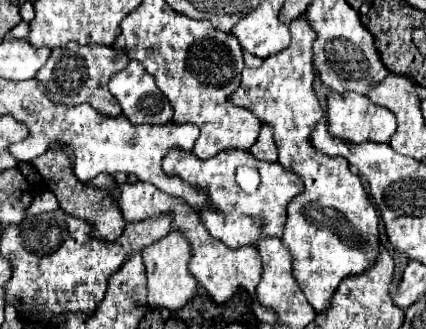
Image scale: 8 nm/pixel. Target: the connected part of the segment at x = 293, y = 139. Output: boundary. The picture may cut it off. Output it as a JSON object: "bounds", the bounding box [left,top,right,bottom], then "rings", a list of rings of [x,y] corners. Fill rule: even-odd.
{"bounds":[230,16,378,310],"rings":[[[300,16],[298,20],[290,22],[290,48],[284,48],[284,52],[272,54],[264,60],[260,68],[244,68],[242,72],[242,82],[236,88],[236,92],[230,96],[230,102],[236,106],[244,106],[254,112],[254,116],[262,122],[272,126],[274,130],[274,140],[278,148],[278,164],[294,172],[302,182],[304,182],[304,192],[294,196],[288,204],[288,220],[286,220],[286,230],[282,236],[282,244],[290,250],[292,254],[292,274],[300,286],[300,290],[306,294],[308,302],[316,310],[328,308],[332,294],[336,292],[340,280],[350,274],[360,274],[366,268],[370,268],[378,256],[378,214],[362,186],[360,176],[350,172],[348,162],[340,156],[332,158],[322,152],[316,152],[312,148],[312,128],[320,122],[324,116],[324,110],[312,90],[312,80],[314,80],[314,66],[312,66],[312,42],[316,34]]]}

